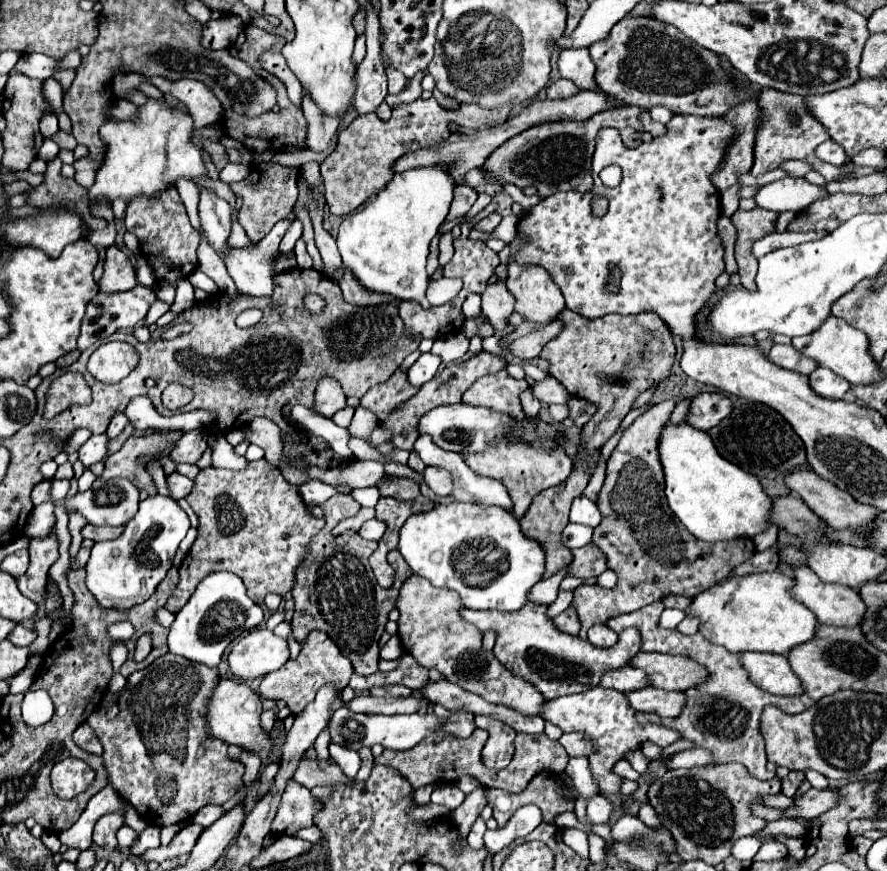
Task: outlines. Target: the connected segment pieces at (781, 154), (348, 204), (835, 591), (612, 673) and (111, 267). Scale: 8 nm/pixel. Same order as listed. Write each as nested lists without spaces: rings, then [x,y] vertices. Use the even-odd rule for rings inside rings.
[[[761,89],[757,103],[759,103],[759,111],[761,111],[761,123],[759,123],[755,147],[753,147],[753,155],[755,155],[755,161],[751,167],[753,175],[765,173],[769,169],[777,169],[779,163],[783,163],[787,159],[801,159],[801,161],[811,163],[813,169],[819,171],[827,181],[833,181],[841,175],[837,167],[823,163],[815,157],[815,147],[819,143],[823,143],[823,139],[829,139],[829,133],[807,109],[805,97],[781,93],[777,89]]]
[[[431,97],[427,101],[417,99],[409,105],[403,105],[399,109],[393,109],[393,115],[389,121],[381,121],[375,113],[359,115],[349,127],[345,127],[339,133],[339,143],[335,151],[321,163],[321,175],[325,179],[325,197],[329,205],[331,215],[349,215],[357,207],[361,207],[369,197],[377,195],[389,179],[393,179],[393,165],[399,157],[405,153],[425,149],[425,147],[437,147],[443,143],[443,139],[449,139],[449,123],[457,125],[469,125],[471,129],[477,129],[485,123],[503,123],[511,115],[509,107],[501,107],[499,111],[485,111],[481,107],[473,107],[469,103],[463,103],[457,111],[447,111],[439,107],[439,103]]]
[[[807,565],[795,567],[793,579],[795,579],[795,585],[789,589],[791,597],[797,599],[799,603],[803,603],[807,609],[811,609],[821,623],[837,625],[837,627],[857,627],[859,625],[859,621],[865,613],[865,603],[861,601],[861,597],[855,589],[839,585],[839,583],[825,583],[813,571],[809,571]]]
[[[619,667],[619,669],[603,671],[599,685],[605,687],[605,689],[615,689],[615,691],[627,693],[627,691],[635,691],[635,689],[647,687],[649,681],[647,681],[647,675],[643,671],[639,671],[639,669]]]
[[[111,245],[107,249],[107,257],[103,263],[103,277],[99,279],[101,291],[129,291],[135,287],[135,267],[131,265],[129,257]]]

